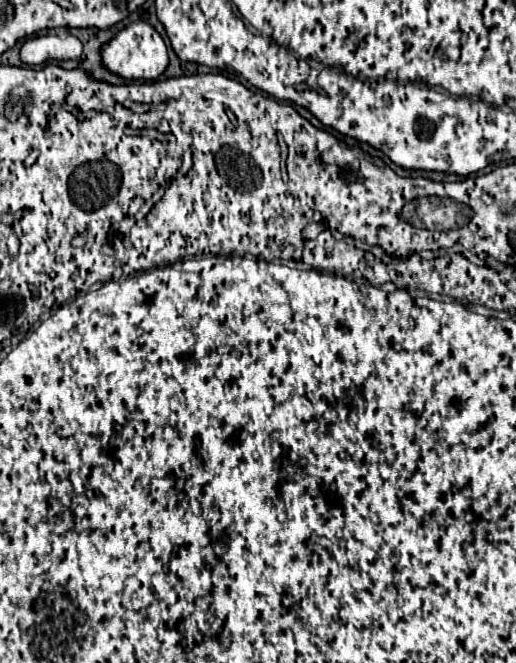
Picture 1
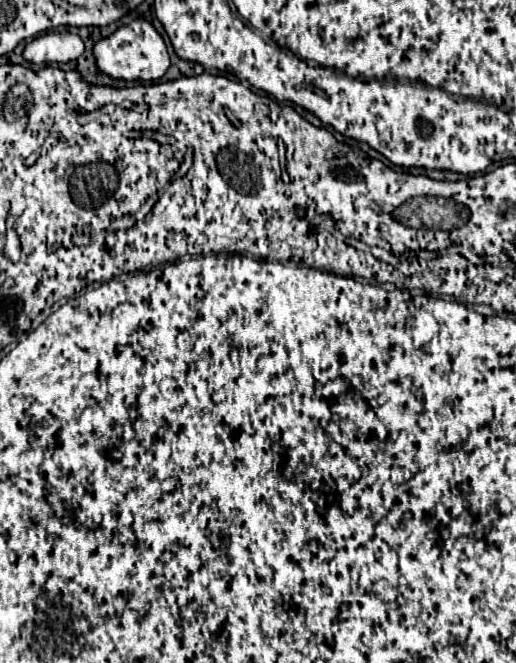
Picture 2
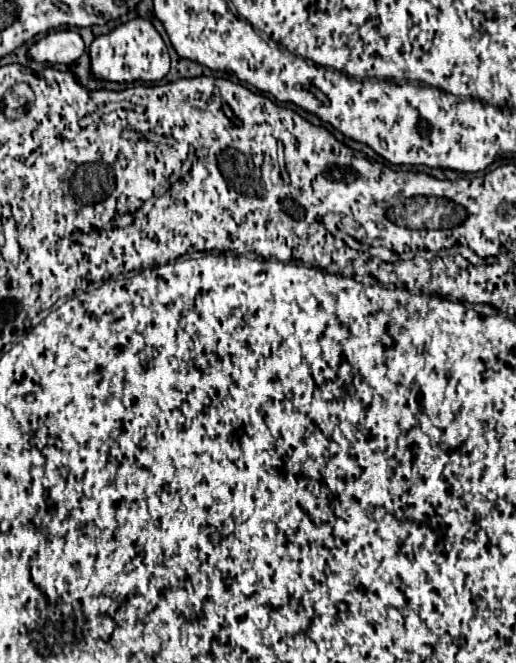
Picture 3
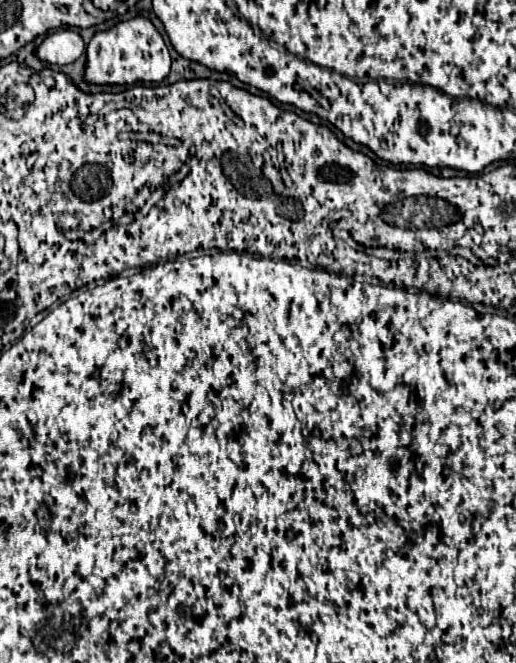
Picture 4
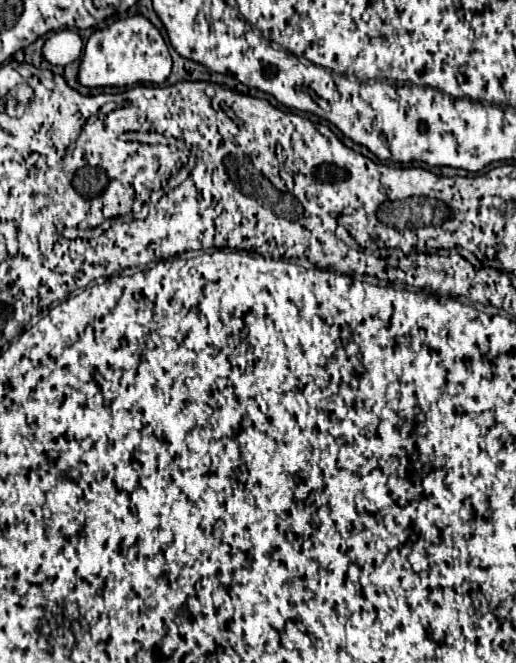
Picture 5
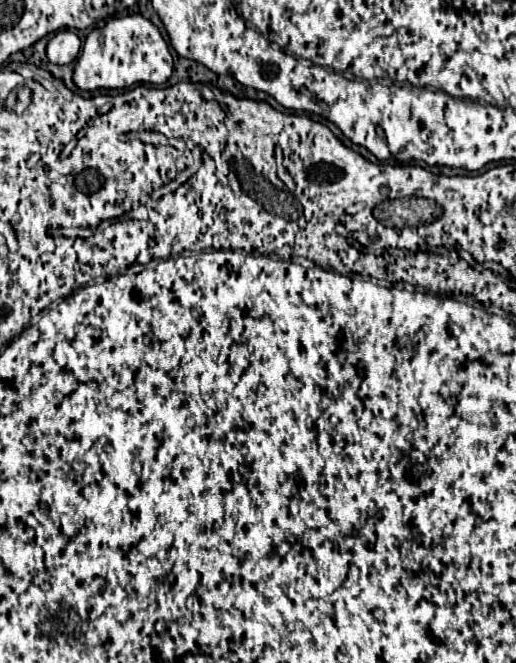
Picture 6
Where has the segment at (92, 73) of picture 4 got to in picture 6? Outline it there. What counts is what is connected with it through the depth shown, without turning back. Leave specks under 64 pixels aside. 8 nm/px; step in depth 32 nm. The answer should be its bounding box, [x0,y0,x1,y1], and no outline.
[72,14,172,90]

